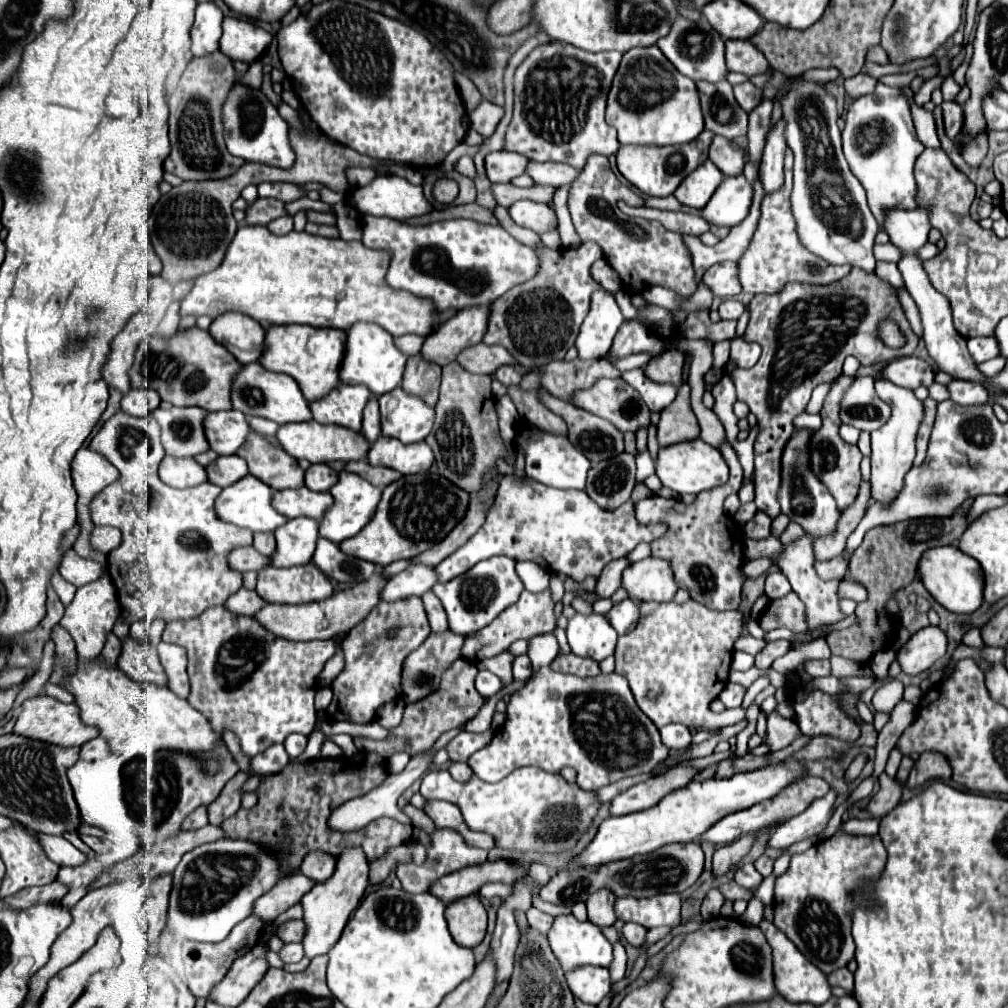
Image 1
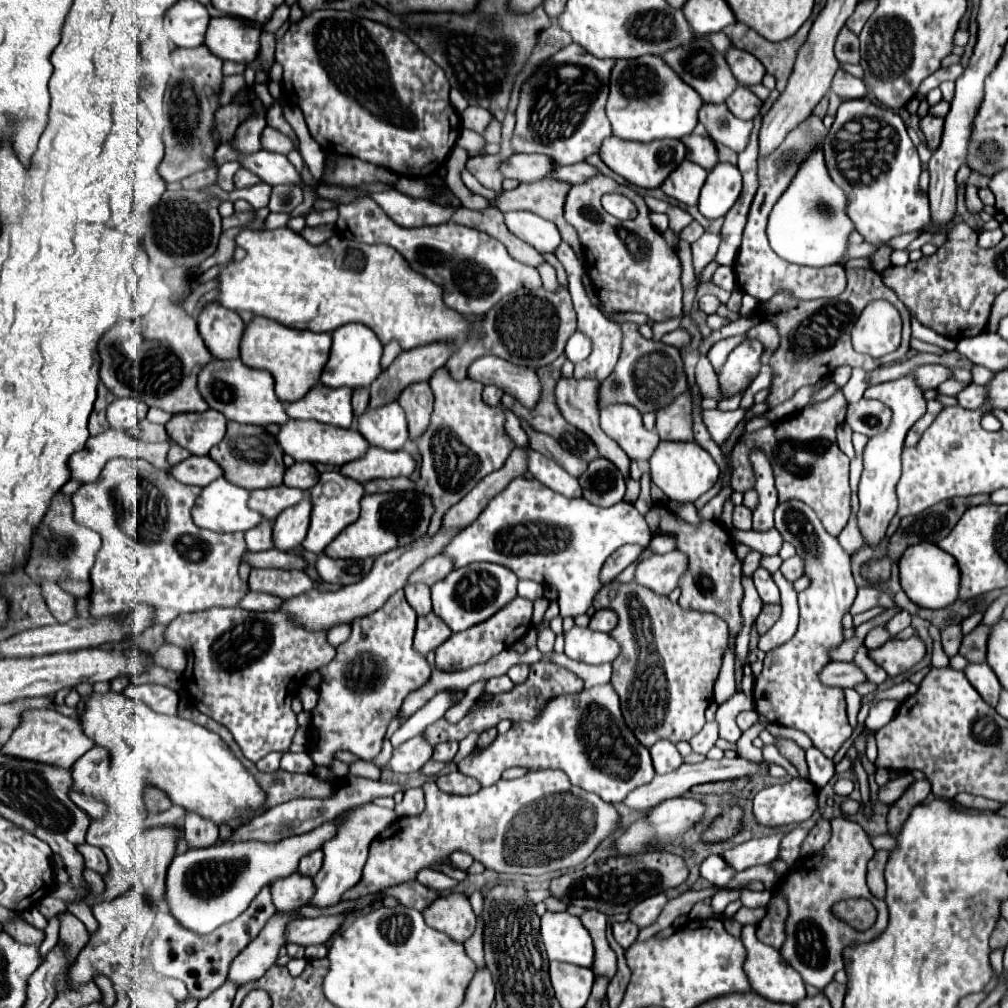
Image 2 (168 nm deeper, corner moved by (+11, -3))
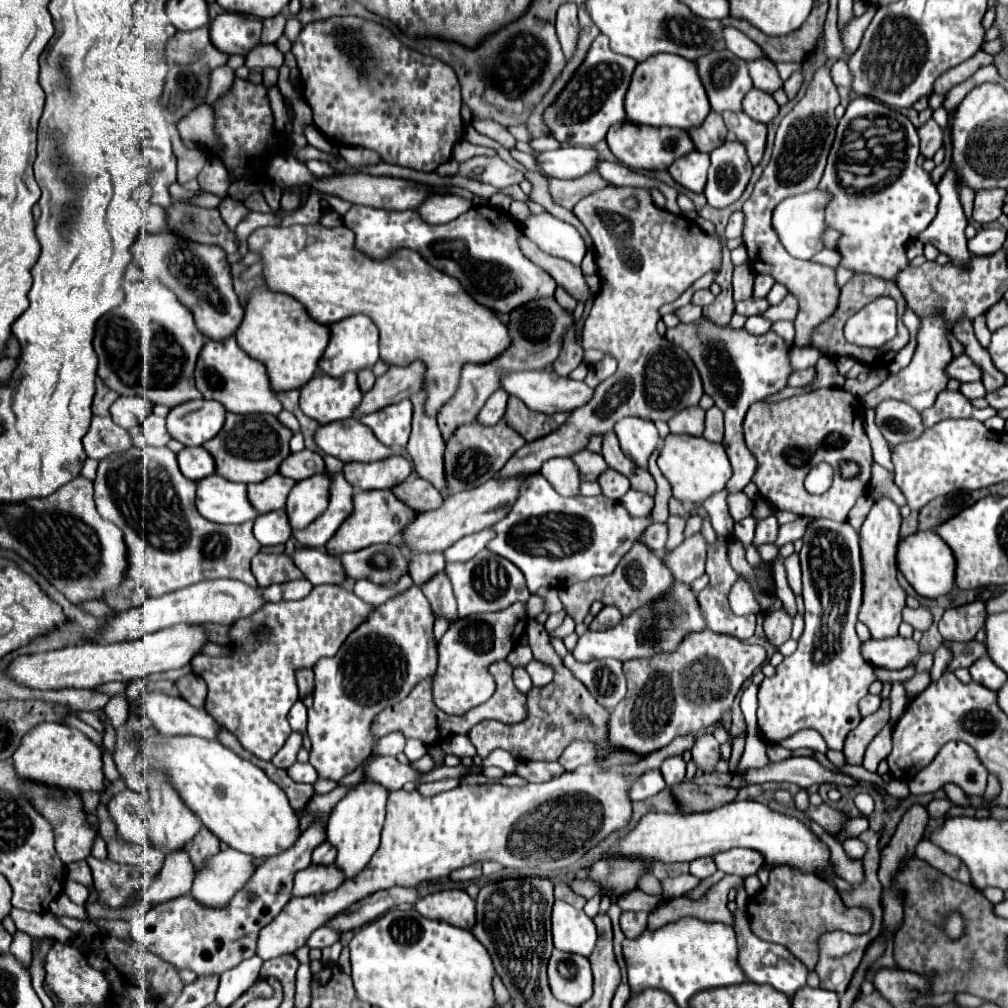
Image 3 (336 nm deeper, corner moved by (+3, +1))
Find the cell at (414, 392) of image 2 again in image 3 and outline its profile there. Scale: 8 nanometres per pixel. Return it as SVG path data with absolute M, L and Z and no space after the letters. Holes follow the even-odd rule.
M423 391L415 393L411 397L411 403L413 403L413 431L411 431L411 437L409 437L405 451L413 459L417 475L423 477L425 481L431 481L431 485L435 485L435 489L443 491L443 445L445 445L445 441L441 437L437 421L433 417L427 417L425 411L423 411L425 393Z

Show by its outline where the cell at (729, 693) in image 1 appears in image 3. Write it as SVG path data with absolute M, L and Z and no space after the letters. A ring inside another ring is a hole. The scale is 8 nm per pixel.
M703 737L695 743L691 757L697 765L697 769L705 775L713 775L715 773L715 765L721 759L721 751L719 751L719 743L715 737Z

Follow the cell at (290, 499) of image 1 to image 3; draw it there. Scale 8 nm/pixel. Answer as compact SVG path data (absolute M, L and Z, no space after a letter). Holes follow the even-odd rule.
M275 473L273 477L267 477L261 483L249 483L247 497L251 499L251 505L255 507L257 513L283 509L293 485L295 485L293 479L287 479L279 473Z

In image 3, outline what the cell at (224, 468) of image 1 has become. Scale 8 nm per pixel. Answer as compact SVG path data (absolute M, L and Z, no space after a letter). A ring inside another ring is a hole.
M183 447L177 453L177 463L179 463L181 473L193 481L199 481L215 473L215 461L209 455L209 451L205 451L203 447L195 447L195 449Z

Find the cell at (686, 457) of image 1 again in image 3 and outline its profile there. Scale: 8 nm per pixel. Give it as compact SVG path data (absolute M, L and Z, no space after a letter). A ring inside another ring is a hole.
M667 435L663 449L659 453L657 465L665 479L671 483L673 497L681 503L697 503L701 505L713 493L723 491L725 483L731 477L731 465L727 453L721 443L711 443L703 437L693 435Z

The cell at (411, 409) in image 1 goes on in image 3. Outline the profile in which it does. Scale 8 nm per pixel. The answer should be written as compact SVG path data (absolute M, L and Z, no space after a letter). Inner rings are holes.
M405 399L401 403L387 405L381 411L363 415L359 421L367 425L383 445L405 447L411 433L411 415L413 405L409 399Z

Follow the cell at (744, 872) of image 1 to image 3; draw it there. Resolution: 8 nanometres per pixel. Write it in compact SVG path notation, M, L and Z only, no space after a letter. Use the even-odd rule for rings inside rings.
M699 857L699 859L691 861L691 865L689 865L689 873L699 877L699 879L707 879L715 871L717 871L717 867L715 867L715 861L711 857Z

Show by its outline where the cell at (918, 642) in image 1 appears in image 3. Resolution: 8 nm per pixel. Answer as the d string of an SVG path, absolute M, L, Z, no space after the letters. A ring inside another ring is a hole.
M891 637L891 639L869 639L861 645L863 659L873 667L881 669L903 669L915 663L919 647L913 639Z

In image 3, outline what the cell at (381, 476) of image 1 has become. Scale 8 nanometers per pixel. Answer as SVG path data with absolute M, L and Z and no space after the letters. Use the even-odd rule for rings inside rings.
M419 477L413 481L403 481L401 485L393 487L391 491L405 505L411 505L411 509L415 509L417 513L425 513L427 509L437 509L445 501L443 495L429 481L423 481Z

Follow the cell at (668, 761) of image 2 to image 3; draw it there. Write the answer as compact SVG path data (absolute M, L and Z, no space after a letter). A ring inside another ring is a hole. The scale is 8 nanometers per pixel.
M669 757L661 765L661 773L667 785L677 785L685 779L685 761L681 757Z

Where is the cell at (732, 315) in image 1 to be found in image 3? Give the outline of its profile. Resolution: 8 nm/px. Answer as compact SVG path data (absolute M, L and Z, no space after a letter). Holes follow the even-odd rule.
M699 289L699 291L693 293L691 303L693 303L693 305L699 305L699 307L705 307L705 305L709 305L713 299L715 299L715 297L713 297L713 293L711 293L709 289Z

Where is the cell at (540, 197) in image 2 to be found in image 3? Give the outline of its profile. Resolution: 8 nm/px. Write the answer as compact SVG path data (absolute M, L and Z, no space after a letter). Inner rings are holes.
M595 171L579 179L549 179L549 191L553 195L553 201L567 209L573 209L579 199L587 197L587 193L605 189L607 185L611 183L603 181L603 177L599 177L599 173Z

